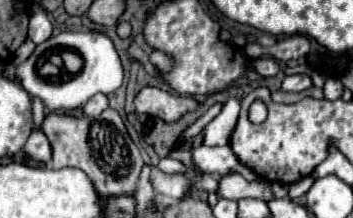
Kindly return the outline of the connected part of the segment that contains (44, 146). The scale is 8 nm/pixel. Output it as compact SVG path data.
M32 132L32 134L30 134L30 138L28 138L26 146L24 146L24 152L26 152L30 158L34 158L34 160L38 160L38 162L44 162L44 164L48 164L48 162L52 160L50 142L48 142L48 138L46 138L42 132Z

